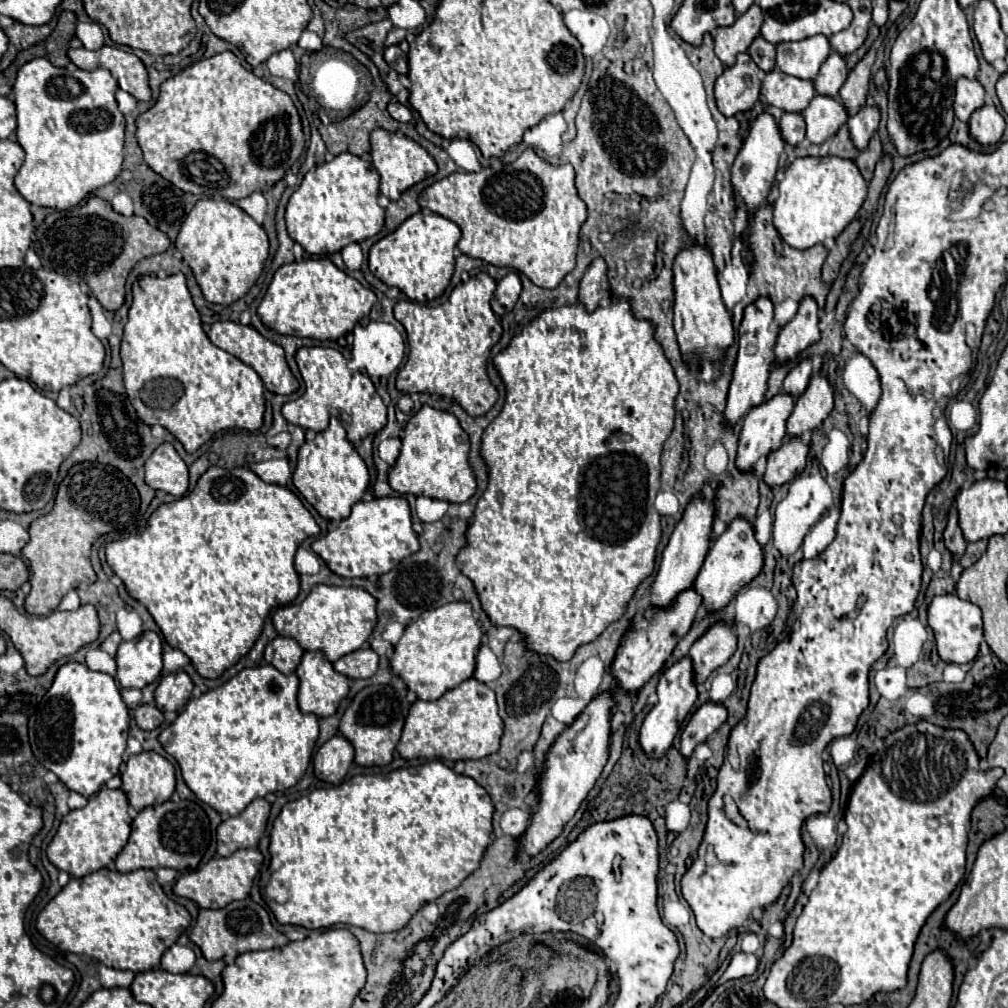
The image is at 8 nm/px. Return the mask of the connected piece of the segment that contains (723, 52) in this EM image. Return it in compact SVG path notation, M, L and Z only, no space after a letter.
M751 5L745 13L741 13L733 25L715 29L715 53L723 61L723 65L733 65L737 53L749 49L753 39L761 29L761 7Z

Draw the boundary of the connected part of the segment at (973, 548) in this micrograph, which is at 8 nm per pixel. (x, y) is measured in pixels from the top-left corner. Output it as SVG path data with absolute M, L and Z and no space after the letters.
M985 539L975 541L975 543L969 543L967 549L965 549L965 555L959 559L959 563L961 563L963 567L971 567L971 565L985 553L985 549L987 549L987 541L985 541Z

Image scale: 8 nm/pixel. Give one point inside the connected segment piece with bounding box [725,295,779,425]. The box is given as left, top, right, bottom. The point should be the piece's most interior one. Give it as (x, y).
(758, 331)

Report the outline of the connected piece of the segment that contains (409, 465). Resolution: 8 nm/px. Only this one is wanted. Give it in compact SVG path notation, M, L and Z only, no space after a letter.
M423 405L403 429L403 447L391 467L389 485L401 495L423 495L447 503L465 503L475 493L475 475L467 463L469 439L455 415Z

